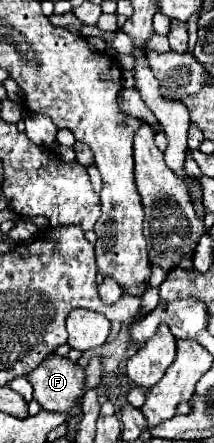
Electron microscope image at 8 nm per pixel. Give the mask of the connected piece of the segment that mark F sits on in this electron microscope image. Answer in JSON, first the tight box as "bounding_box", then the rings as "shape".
{"bounding_box":[28,353,84,413],"shape":[[[52,353],[36,371],[28,373],[28,381],[32,383],[34,399],[42,409],[68,413],[82,395],[84,371],[68,357]]]}

